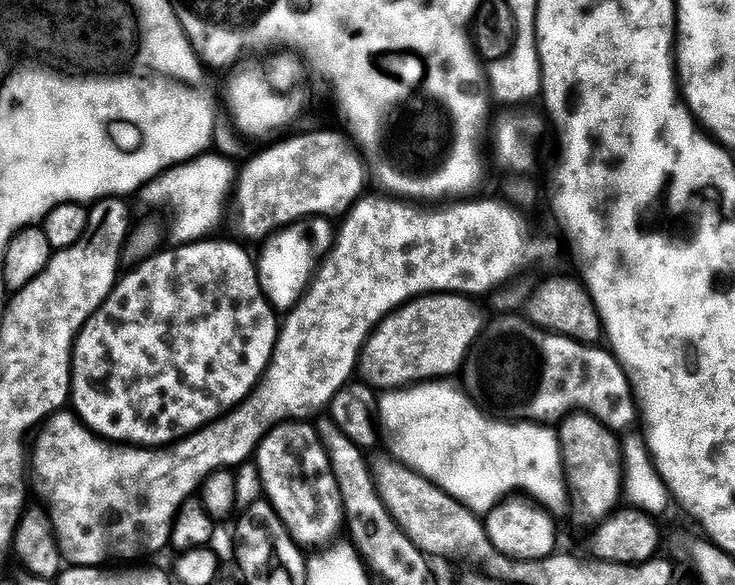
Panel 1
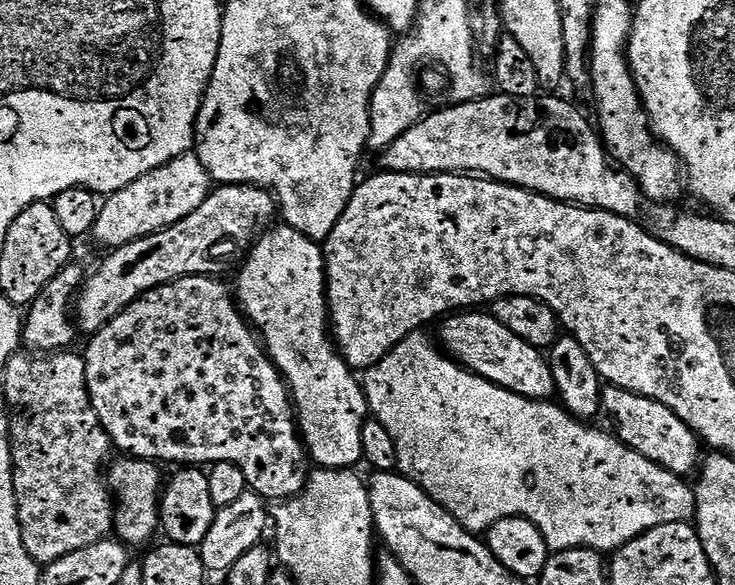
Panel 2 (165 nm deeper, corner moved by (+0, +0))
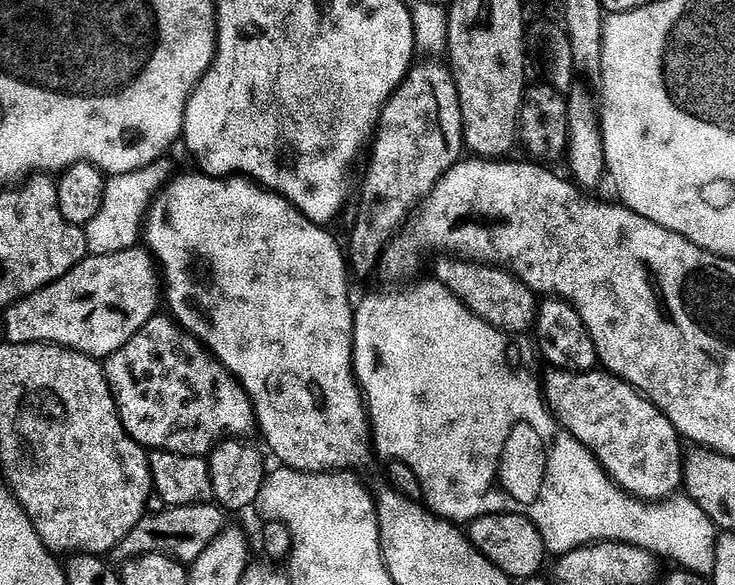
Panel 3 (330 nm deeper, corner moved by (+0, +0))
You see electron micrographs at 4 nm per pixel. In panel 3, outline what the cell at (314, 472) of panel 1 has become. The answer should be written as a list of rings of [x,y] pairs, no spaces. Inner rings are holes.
[[[171,315],[152,316],[103,365],[122,426],[145,450],[207,457],[220,441],[248,438],[257,431],[248,392],[208,351],[199,335],[180,327]]]

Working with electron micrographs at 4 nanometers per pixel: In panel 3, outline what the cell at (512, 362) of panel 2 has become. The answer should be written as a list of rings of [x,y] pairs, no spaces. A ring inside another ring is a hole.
[[[548,370],[545,376],[542,376],[542,391],[544,393],[544,402],[548,405],[552,415],[563,428],[578,442],[582,442],[582,446],[586,446],[586,450],[590,450],[595,456],[598,463],[604,467],[609,478],[611,478],[619,488],[623,488],[632,496],[636,496],[639,500],[647,500],[649,502],[659,502],[667,500],[669,496],[679,493],[684,482],[684,457],[685,453],[680,452],[680,444],[682,445],[682,437],[677,432],[676,427],[670,422],[670,418],[666,414],[662,414],[658,410],[658,406],[654,406],[647,398],[640,393],[637,388],[631,388],[625,380],[618,379],[607,370],[593,370],[590,372],[578,372],[575,370]]]

